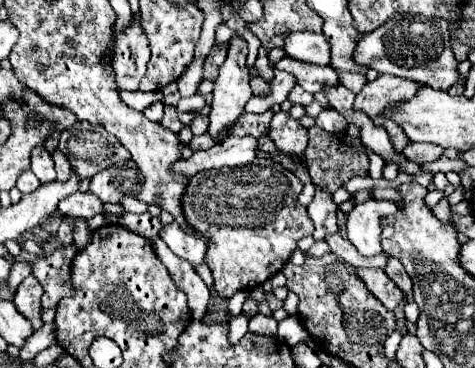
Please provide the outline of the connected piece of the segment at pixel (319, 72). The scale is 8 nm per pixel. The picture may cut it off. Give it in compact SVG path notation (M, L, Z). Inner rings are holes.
M287 55L281 61L277 61L273 67L279 71L285 71L285 73L291 73L297 79L297 83L309 93L317 93L317 91L323 91L325 87L339 85L337 73L333 67L303 63L303 61L291 59Z

